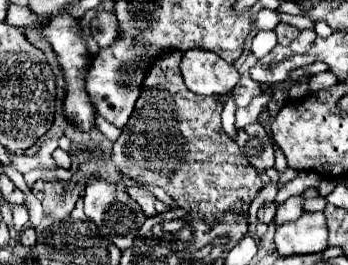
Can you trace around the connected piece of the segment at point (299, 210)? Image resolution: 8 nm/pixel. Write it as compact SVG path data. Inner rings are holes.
M302 195L290 197L278 207L273 222L279 226L286 222L296 221L304 212L303 200Z

